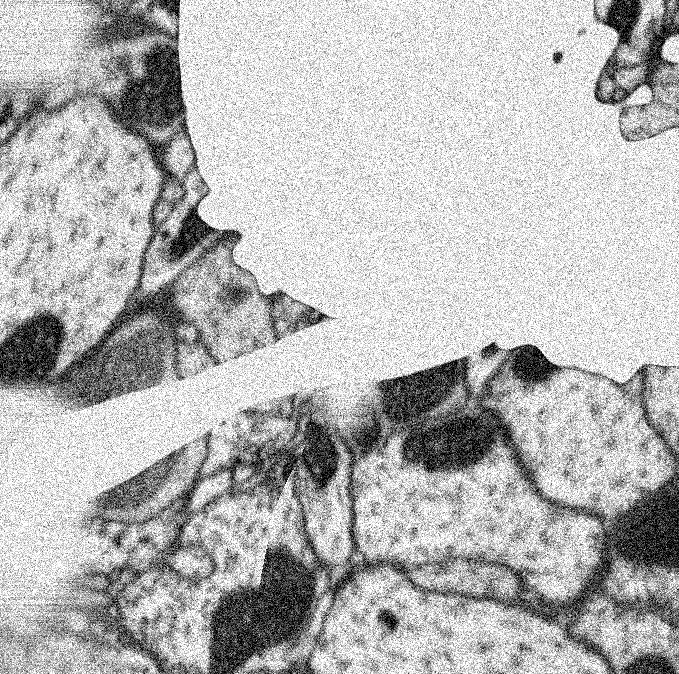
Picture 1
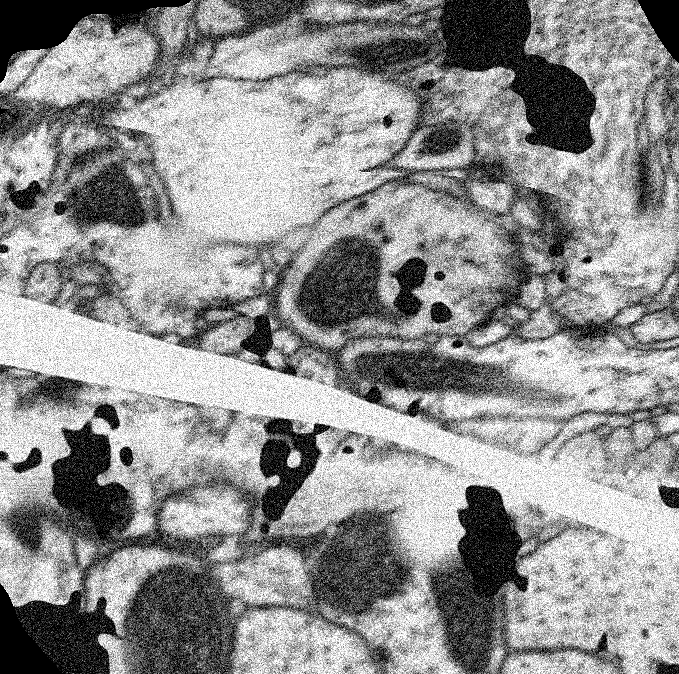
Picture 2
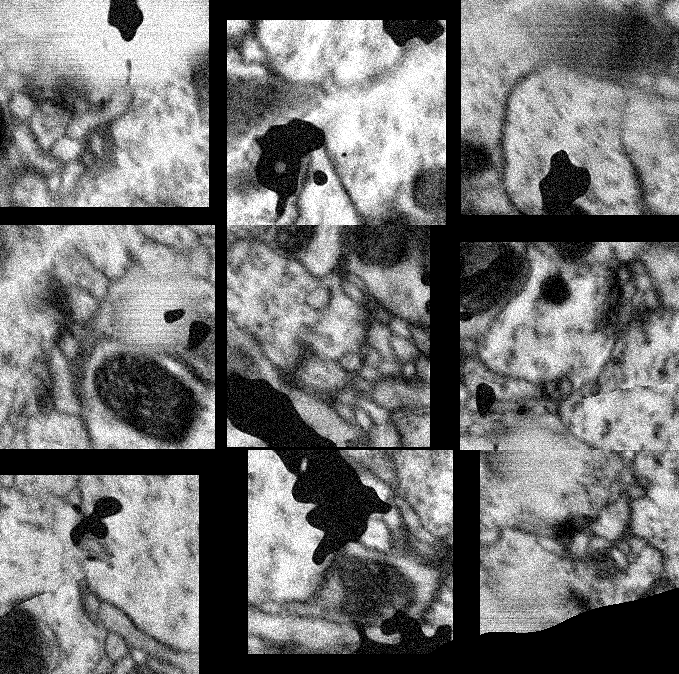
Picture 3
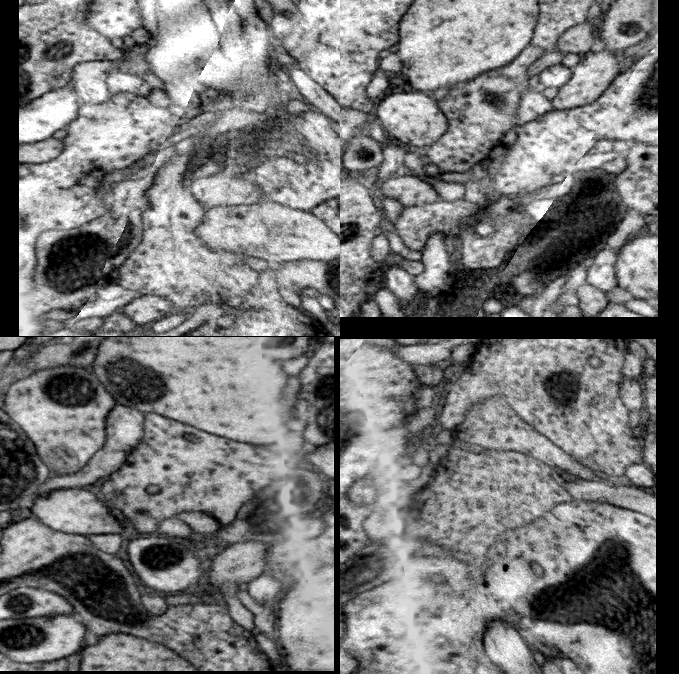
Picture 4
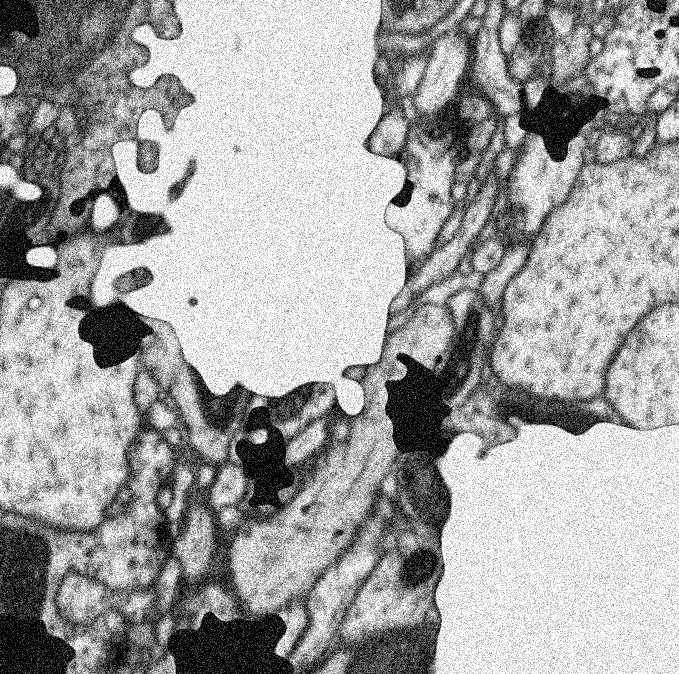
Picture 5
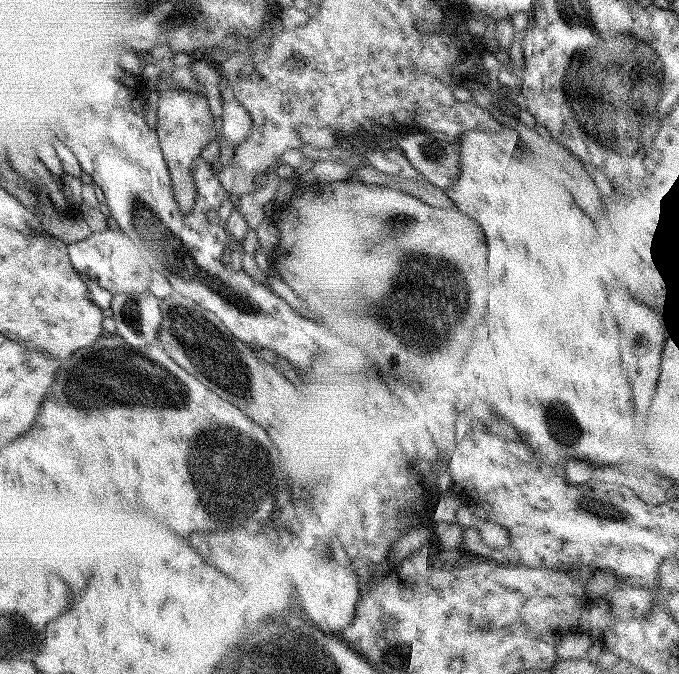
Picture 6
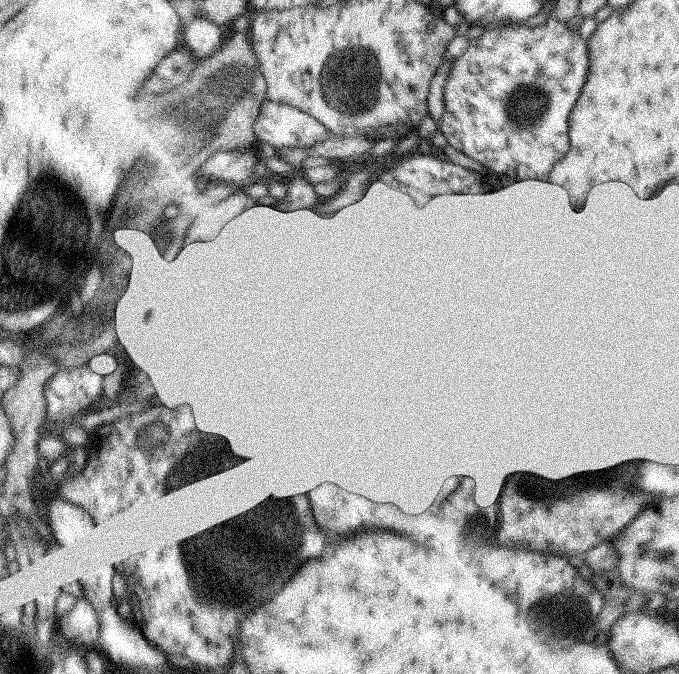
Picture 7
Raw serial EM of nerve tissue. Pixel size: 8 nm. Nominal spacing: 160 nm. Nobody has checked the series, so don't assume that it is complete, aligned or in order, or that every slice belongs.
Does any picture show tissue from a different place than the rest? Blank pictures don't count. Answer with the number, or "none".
4

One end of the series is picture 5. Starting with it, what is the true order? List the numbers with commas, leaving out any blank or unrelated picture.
5, 2, 6, 1, 3, 7

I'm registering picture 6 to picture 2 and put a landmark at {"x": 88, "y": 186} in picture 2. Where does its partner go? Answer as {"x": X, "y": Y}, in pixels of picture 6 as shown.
{"x": 653, "y": 537}

